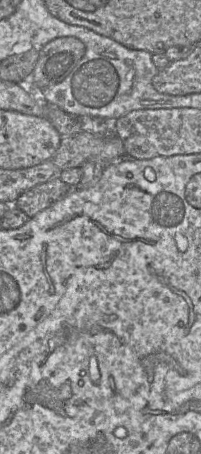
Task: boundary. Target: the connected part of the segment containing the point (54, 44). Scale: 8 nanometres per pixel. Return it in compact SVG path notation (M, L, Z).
M60 37L44 45L29 84L36 90L61 82L85 54L84 43L76 37Z

